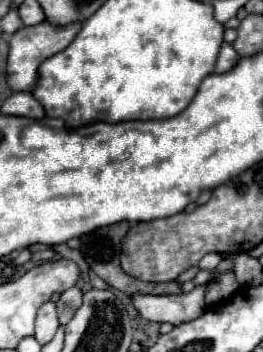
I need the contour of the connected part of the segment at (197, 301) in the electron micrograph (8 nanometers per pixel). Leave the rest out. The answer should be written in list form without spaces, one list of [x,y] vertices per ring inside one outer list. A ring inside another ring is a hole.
[[[198,285],[190,293],[182,295],[132,295],[132,305],[146,321],[168,321],[172,325],[180,325],[206,311],[206,289],[208,285]]]

